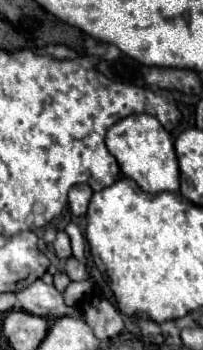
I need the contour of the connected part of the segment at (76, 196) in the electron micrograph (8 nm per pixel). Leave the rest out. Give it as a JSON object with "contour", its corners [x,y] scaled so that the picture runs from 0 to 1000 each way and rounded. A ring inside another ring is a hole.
{"contour":[[[399,523],[399,529],[350,534],[350,546],[340,546],[340,597],[350,597],[350,609],[369,620],[419,614],[448,563],[458,563],[458,540],[429,523]]]}

